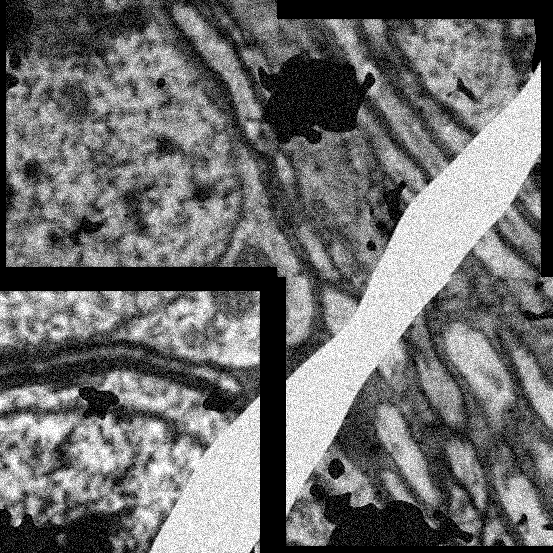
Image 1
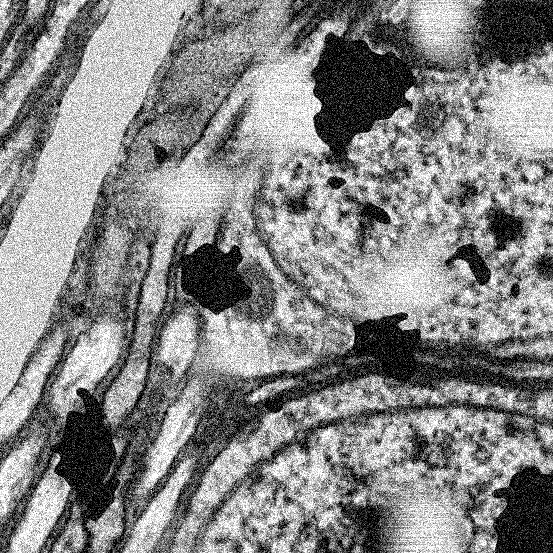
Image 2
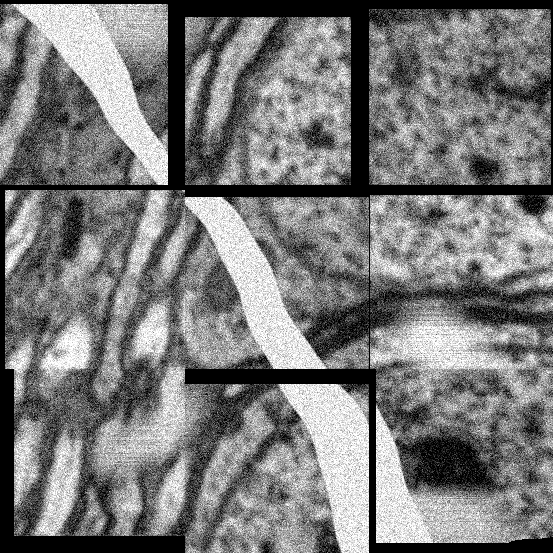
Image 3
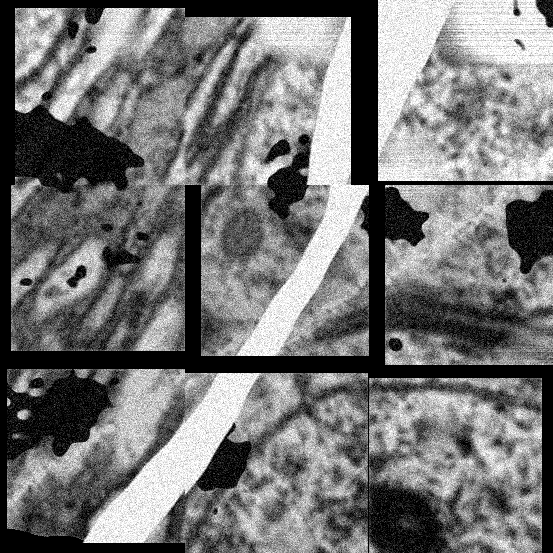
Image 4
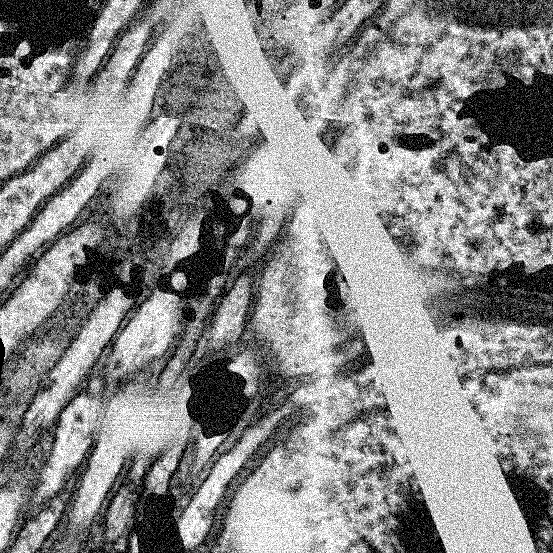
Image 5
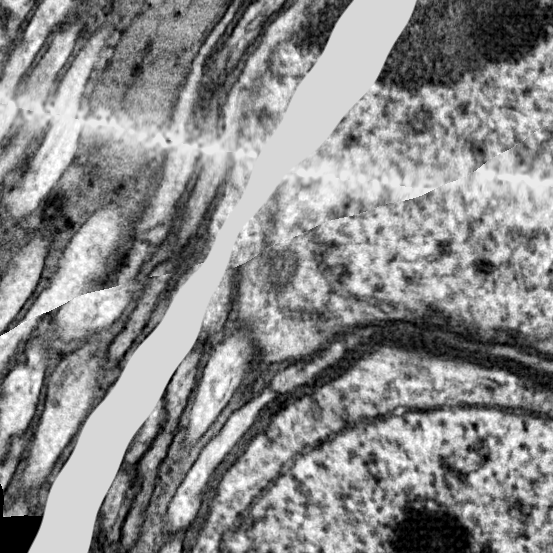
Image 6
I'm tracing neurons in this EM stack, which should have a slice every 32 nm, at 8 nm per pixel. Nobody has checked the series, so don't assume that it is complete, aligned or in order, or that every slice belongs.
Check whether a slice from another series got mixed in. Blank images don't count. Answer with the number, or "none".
none

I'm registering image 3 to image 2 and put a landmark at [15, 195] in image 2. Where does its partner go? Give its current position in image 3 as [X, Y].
[43, 236]

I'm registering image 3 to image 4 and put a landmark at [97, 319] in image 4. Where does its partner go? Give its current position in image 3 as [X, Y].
[113, 369]

